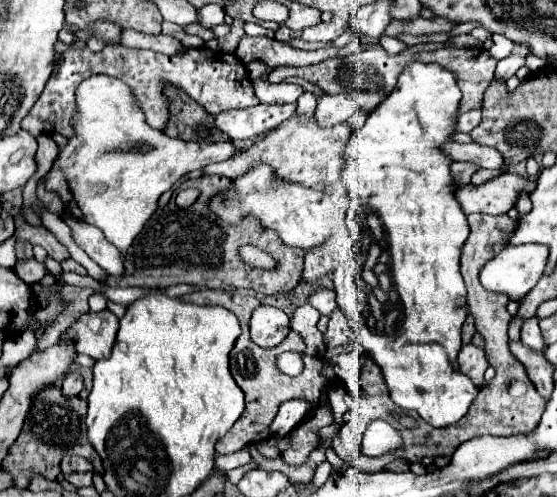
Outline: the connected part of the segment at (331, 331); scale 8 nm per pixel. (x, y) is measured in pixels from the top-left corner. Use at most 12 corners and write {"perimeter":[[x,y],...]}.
{"perimeter":[[330,314],[324,342],[328,346],[356,342],[346,316]]}

